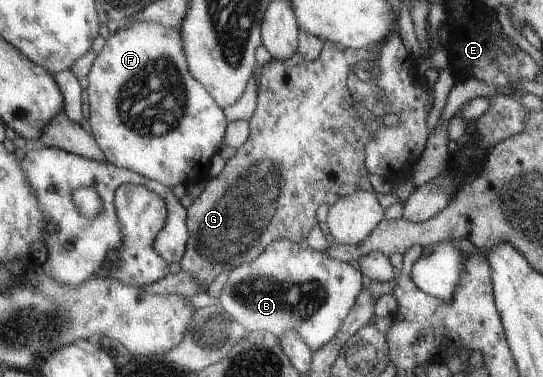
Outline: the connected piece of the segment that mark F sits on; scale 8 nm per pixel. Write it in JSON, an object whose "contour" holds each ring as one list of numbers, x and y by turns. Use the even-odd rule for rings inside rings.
{"contour":[[133,20,124,28,112,30,87,79,89,125,107,162,171,189,181,183,189,187,189,183,197,182,199,177,203,177,204,181,207,179,205,175,225,135,227,119,223,115,223,107,191,75,181,31,147,20]]}

